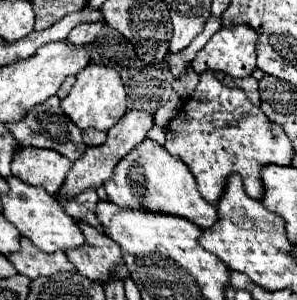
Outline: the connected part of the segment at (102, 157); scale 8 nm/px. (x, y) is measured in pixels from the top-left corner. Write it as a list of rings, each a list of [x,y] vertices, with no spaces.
[[[127,111],[127,115],[123,115],[121,121],[115,123],[115,125],[109,129],[107,141],[105,141],[103,145],[99,145],[99,147],[87,147],[87,153],[83,153],[83,157],[79,157],[79,159],[73,163],[69,175],[67,175],[65,183],[63,183],[63,193],[61,193],[61,195],[65,195],[65,199],[69,199],[69,197],[81,195],[81,193],[87,191],[87,189],[99,189],[105,181],[111,179],[111,173],[113,173],[115,165],[121,161],[121,157],[127,155],[137,143],[141,143],[141,141],[147,137],[147,131],[149,131],[151,127],[153,127],[153,115],[151,115],[151,113]]]

